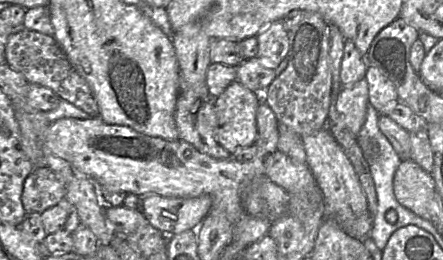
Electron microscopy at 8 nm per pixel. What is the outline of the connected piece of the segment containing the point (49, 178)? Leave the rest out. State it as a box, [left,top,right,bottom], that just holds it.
[21,165,65,213]

